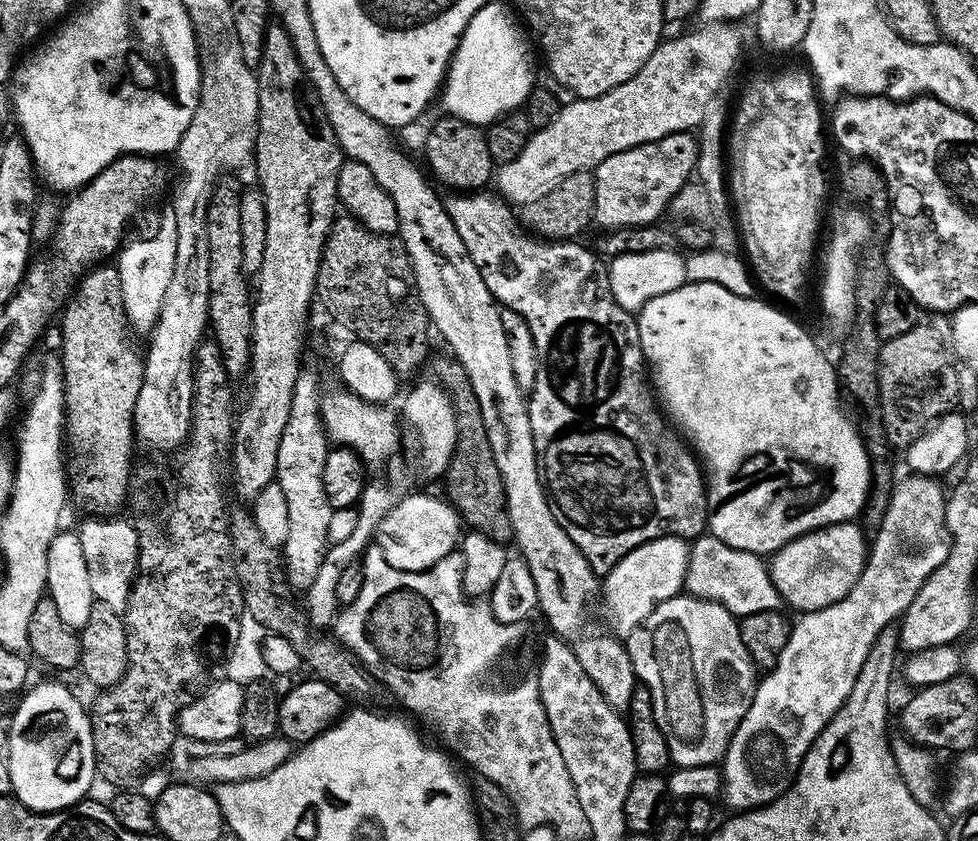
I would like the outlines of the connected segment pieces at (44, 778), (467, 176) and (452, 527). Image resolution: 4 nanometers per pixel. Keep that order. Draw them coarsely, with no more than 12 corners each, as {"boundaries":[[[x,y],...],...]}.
{"boundaries":[[[64,684],[19,697],[11,795],[62,812],[98,776],[92,717]],[[441,115],[424,156],[448,190],[494,176],[483,127]],[[401,495],[379,551],[421,572],[457,551],[462,517],[436,496]]]}

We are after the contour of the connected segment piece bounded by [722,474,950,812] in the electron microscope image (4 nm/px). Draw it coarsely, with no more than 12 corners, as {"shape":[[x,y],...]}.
{"shape":[[891,491],[850,594],[803,613],[722,761],[747,812],[792,785],[878,634],[946,562],[944,492]]}

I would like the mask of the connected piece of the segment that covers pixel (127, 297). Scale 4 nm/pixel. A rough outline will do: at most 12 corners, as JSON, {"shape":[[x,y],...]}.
{"shape":[[171,210],[114,260],[125,314],[155,327],[178,243]]}

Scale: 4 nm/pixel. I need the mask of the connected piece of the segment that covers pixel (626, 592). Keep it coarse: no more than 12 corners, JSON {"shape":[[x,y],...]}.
{"shape":[[663,536],[603,573],[603,619],[626,638],[681,595],[689,541]]}

